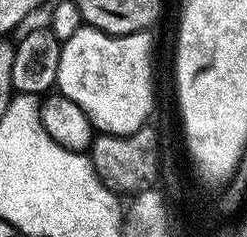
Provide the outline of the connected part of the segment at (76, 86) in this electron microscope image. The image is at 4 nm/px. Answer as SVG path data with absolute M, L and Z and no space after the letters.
M81 25L67 39L63 39L58 60L56 86L93 124L100 134L133 134L149 121L152 114L152 38L148 30L136 34L107 34L92 26Z

